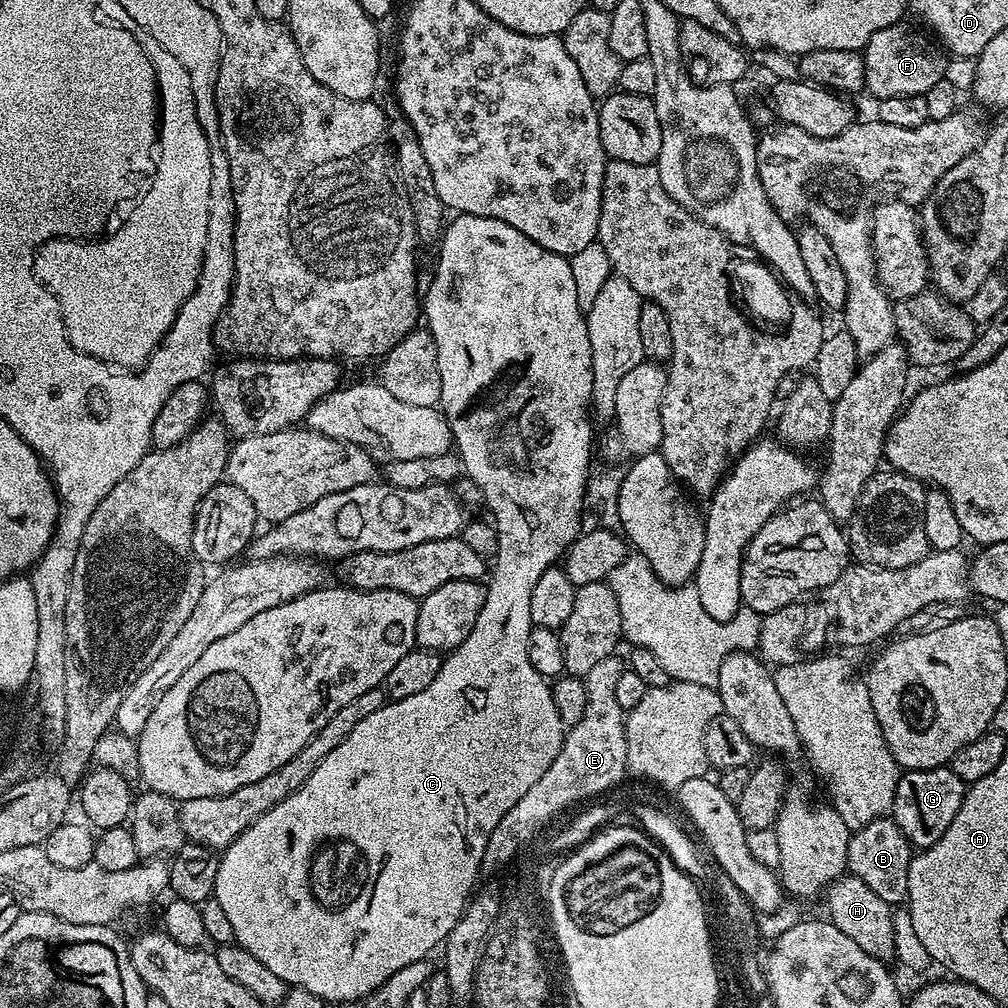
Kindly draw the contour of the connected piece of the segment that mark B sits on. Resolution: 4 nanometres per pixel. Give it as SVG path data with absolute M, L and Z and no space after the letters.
M892 819L872 820L866 826L855 829L848 837L847 871L866 882L866 886L870 886L882 902L900 906L908 899L908 867L913 855L912 845Z

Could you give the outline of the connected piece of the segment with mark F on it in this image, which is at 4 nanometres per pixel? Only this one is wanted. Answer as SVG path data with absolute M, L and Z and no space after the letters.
M907 22L891 24L878 30L878 34L874 34L874 38L870 38L868 45L862 49L866 62L864 86L869 93L872 91L876 95L877 101L894 98L898 94L923 96L930 86L934 86L934 82L944 79L945 53L917 28L911 28Z

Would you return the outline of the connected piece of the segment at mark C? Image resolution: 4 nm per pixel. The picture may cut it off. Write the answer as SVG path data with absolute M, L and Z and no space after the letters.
M460 214L452 219L447 221L438 244L440 253L436 256L436 273L428 284L428 293L422 296L422 316L428 319L426 327L434 338L434 346L438 346L438 374L442 378L438 407L448 420L463 475L478 482L478 490L482 490L483 507L492 511L490 520L496 526L498 546L490 564L482 610L478 610L474 630L470 630L464 641L441 659L438 674L434 682L426 686L426 690L410 694L410 698L386 702L374 710L374 714L362 718L362 722L358 722L358 726L354 726L354 730L350 730L350 734L346 734L346 738L342 738L342 742L338 742L338 746L334 746L334 750L322 758L322 766L318 766L318 770L306 778L302 787L278 802L278 806L266 810L266 814L258 817L230 847L223 849L216 866L215 899L234 925L236 943L254 954L262 966L278 974L285 984L310 990L310 994L318 994L325 1002L363 1001L402 967L425 959L430 954L427 952L435 948L437 951L443 945L473 895L472 887L484 864L484 851L491 832L502 818L510 815L514 802L518 802L518 798L522 798L522 794L526 794L526 790L534 786L538 778L542 778L545 767L554 762L566 735L564 723L558 718L558 710L554 706L549 681L527 658L527 640L534 627L530 618L530 594L534 590L534 582L538 582L547 568L553 567L565 555L582 531L580 511L586 508L590 475L588 463L592 460L592 351L588 321L579 306L577 289L568 265L569 257L559 256L538 246L538 242L526 238L522 230L514 230L514 226L506 226L506 222L498 218Z

